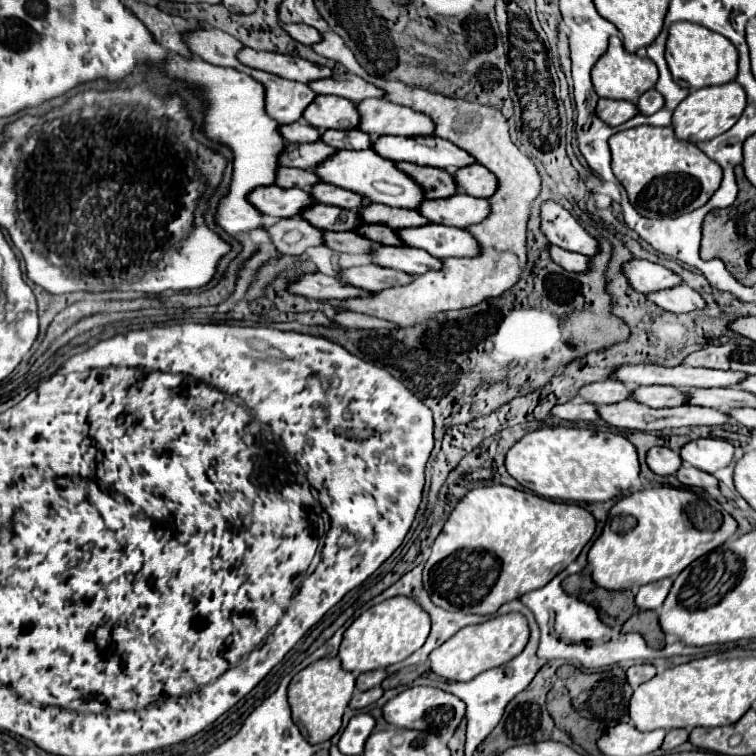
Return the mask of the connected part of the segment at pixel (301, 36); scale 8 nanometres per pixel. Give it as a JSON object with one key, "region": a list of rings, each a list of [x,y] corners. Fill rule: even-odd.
{"region":[[[286,24],[286,30],[288,34],[296,40],[296,42],[302,42],[306,46],[314,46],[322,40],[322,34],[316,32],[316,28],[312,26],[304,26],[304,24]]]}

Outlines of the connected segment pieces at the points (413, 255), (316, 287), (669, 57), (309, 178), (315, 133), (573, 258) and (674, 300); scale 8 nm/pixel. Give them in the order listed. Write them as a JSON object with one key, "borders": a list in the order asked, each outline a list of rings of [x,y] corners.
{"borders":[[[[380,246],[376,250],[376,262],[384,268],[402,270],[406,274],[426,274],[430,270],[442,270],[442,260],[430,256],[420,248],[406,248],[406,246]]],[[[306,274],[302,276],[296,284],[290,286],[290,292],[302,294],[306,298],[314,300],[350,300],[350,298],[366,298],[372,296],[372,292],[356,288],[336,276],[326,276],[326,274]]],[[[678,22],[670,26],[670,34],[666,42],[666,62],[672,72],[672,78],[678,84],[686,86],[688,90],[726,84],[726,82],[732,82],[738,74],[736,46],[728,42],[724,36],[692,22]]],[[[282,166],[278,170],[278,180],[276,180],[276,184],[282,188],[300,188],[304,192],[310,192],[312,186],[316,186],[320,182],[322,180],[312,170],[292,170],[286,166]]],[[[294,122],[292,126],[280,126],[280,134],[292,144],[318,142],[322,136],[320,130],[316,130],[314,126],[308,126],[306,122]]],[[[552,246],[552,260],[556,260],[556,264],[560,264],[564,270],[568,272],[588,272],[590,270],[590,260],[580,256],[580,254],[572,254],[568,250],[560,250],[558,246]]],[[[676,286],[672,290],[662,290],[662,294],[648,294],[648,298],[652,302],[656,302],[660,308],[674,312],[674,314],[682,314],[682,312],[694,312],[694,310],[702,310],[706,308],[706,302],[702,298],[702,294],[698,294],[696,290],[692,290],[690,286]]]]}

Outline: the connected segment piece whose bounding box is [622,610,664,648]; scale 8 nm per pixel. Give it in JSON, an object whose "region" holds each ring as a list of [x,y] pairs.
{"region":[[[644,610],[634,614],[624,626],[622,632],[638,632],[644,636],[650,648],[664,648],[664,632],[658,622],[658,614],[652,610]]]}

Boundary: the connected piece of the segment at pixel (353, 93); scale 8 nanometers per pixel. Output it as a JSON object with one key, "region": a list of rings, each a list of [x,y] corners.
{"region":[[[334,74],[332,78],[326,78],[326,80],[320,80],[320,82],[310,82],[310,88],[316,92],[316,94],[332,94],[332,96],[340,96],[340,98],[346,98],[346,100],[352,100],[354,104],[362,102],[362,94],[366,98],[384,98],[386,92],[366,80],[362,80],[360,76],[356,74]]]}

